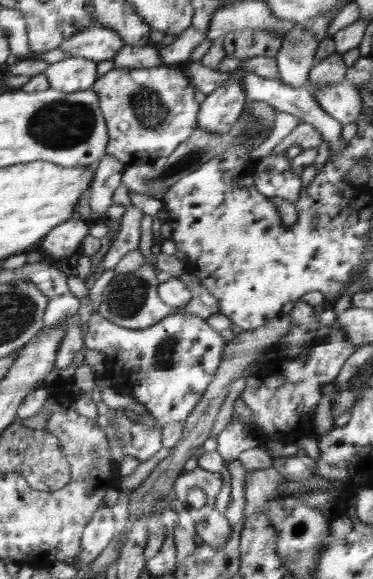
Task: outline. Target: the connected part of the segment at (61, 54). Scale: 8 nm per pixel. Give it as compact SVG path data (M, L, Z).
M93 25L62 42L57 50L41 54L41 57L51 64L70 57L84 57L99 63L117 57L118 50L124 45L125 41L118 35L118 31L102 25Z

